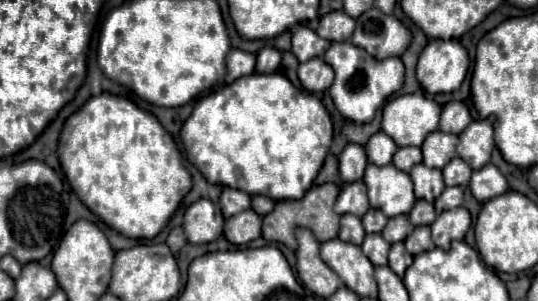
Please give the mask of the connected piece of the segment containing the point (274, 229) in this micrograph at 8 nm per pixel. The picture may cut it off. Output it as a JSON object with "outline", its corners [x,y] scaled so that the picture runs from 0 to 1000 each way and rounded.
{"outline":[[[599,611],[599,618],[580,618],[565,658],[558,664],[524,664],[513,671],[509,698],[491,718],[487,731],[487,784],[498,804],[524,804],[539,831],[550,831],[550,757],[572,757],[591,804],[606,804],[628,784],[628,738],[632,718],[621,704],[621,671],[628,651],[632,625],[625,611]]]}

